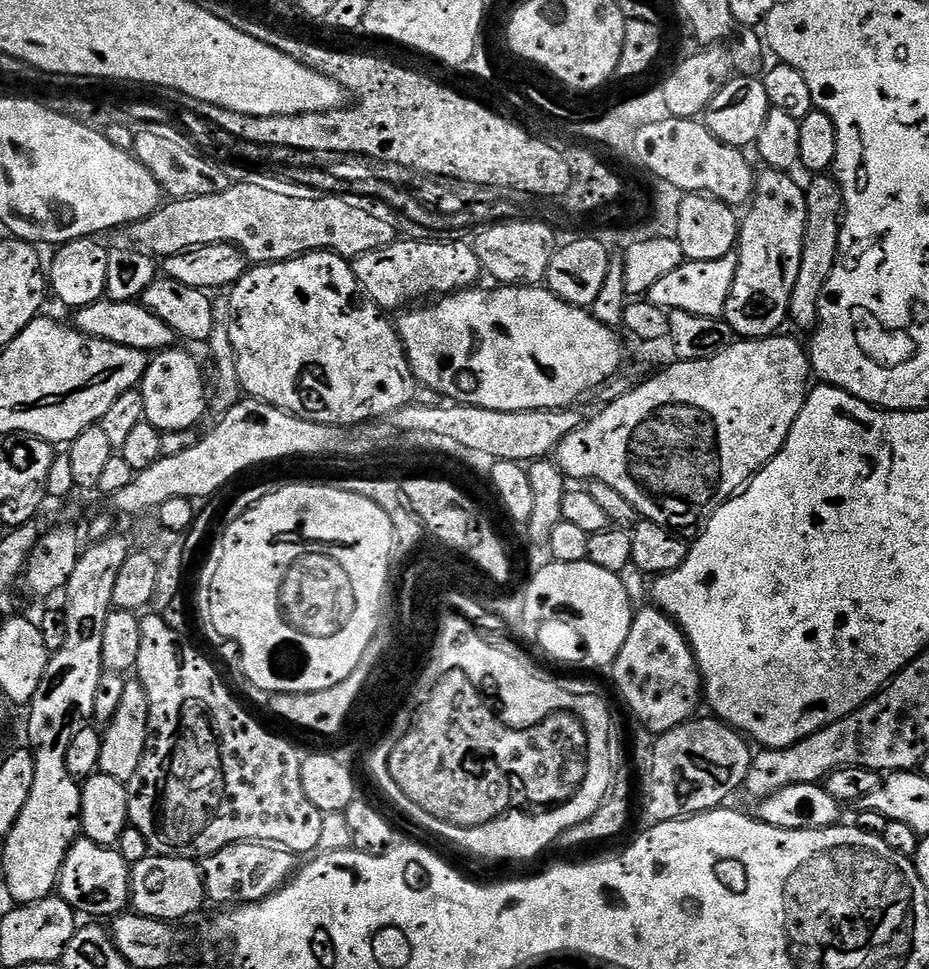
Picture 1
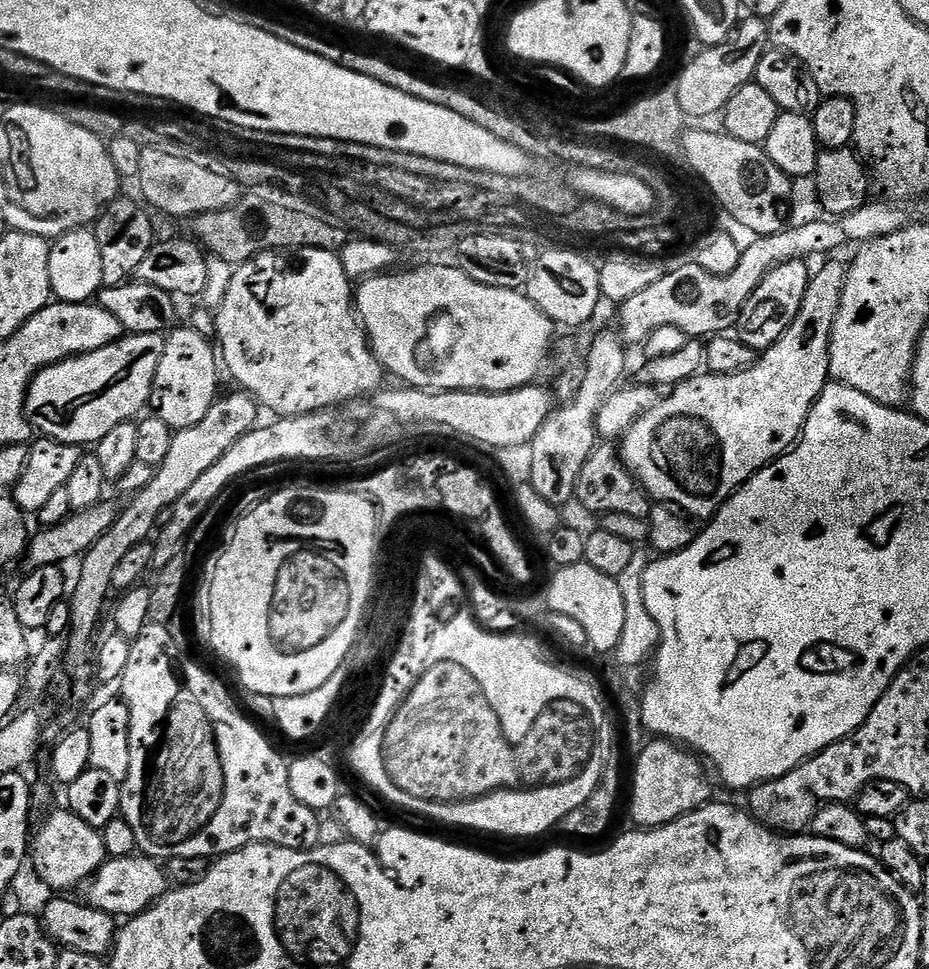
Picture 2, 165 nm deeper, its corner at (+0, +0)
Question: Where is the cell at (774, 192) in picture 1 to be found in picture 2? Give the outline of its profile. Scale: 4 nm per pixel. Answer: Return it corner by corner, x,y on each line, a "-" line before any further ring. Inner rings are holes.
791,260
785,264
777,264
762,278
758,290
750,294
744,303
738,325
738,338
746,346
750,346
758,354
766,351
782,334
786,334
788,327
798,318
798,310
802,310
802,298
808,289
810,268
804,260

